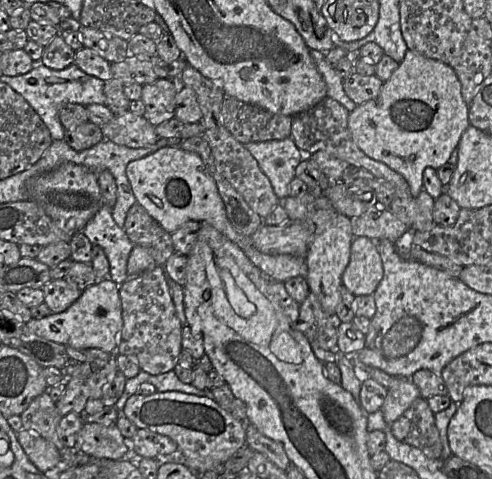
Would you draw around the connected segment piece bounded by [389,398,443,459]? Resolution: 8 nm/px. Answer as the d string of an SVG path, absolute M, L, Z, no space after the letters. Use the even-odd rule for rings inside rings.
M416 399L389 429L397 440L420 449L429 459L440 458L443 445L435 425L435 413L426 399Z

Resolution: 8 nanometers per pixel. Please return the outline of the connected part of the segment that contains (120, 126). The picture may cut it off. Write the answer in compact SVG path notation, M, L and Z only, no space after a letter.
M129 109L122 114L116 114L110 122L99 127L104 139L130 148L148 147L159 139L155 126L144 116L138 116Z

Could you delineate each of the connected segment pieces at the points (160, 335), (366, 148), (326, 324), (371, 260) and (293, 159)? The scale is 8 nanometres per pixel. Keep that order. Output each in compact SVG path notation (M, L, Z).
M160 266L137 276L129 276L119 285L123 325L117 353L137 360L141 370L152 375L174 370L182 351L182 324L177 316L171 292Z
M407 50L404 59L399 63L390 78L383 82L379 95L371 100L357 105L348 114L348 129L355 144L370 158L386 164L391 169L400 173L408 182L412 196L416 197L420 194L423 188L423 172L426 167L438 169L449 161L449 158L455 148L458 147L463 132L470 126L469 123L469 104L465 102L461 93L461 82L456 75L454 69L449 65L439 60L428 58L422 54Z
M312 292L299 305L299 315L292 328L302 332L309 342L317 343L320 347L339 352L337 348L338 318L327 314L319 300Z
M354 237L342 285L353 295L373 295L383 277L383 264L376 240Z
M291 137L250 142L245 144L245 147L256 159L283 204L283 199L290 196L289 185L295 177L297 165L307 156L296 146Z

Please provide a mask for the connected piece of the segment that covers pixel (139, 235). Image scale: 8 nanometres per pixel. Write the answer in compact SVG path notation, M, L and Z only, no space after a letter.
M138 203L128 210L123 229L133 243L149 248L157 265L164 265L175 252L171 233Z

